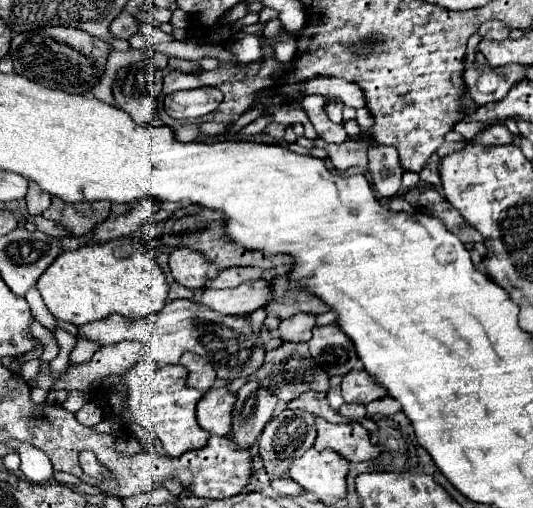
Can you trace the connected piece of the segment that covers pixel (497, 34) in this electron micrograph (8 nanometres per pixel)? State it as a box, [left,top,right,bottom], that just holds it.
[478,20,510,40]

